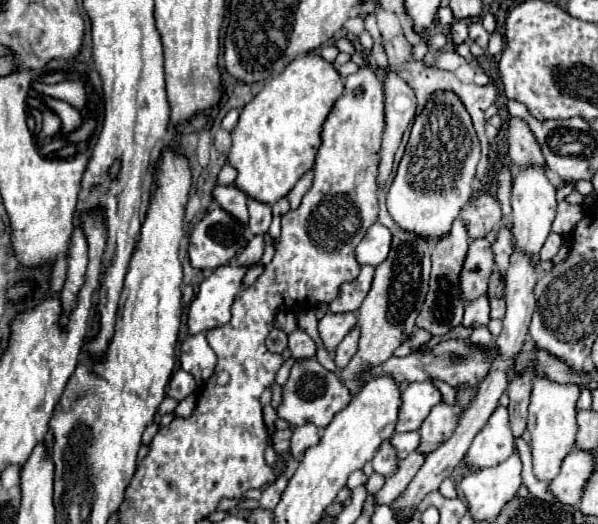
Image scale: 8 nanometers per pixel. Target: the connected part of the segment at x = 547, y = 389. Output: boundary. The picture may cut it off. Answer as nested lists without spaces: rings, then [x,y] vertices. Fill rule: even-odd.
[[[534,377],[532,399],[528,407],[528,431],[532,437],[532,459],[534,459],[534,477],[538,481],[550,483],[562,467],[562,461],[576,447],[576,401],[580,389],[576,385],[558,385],[544,377]]]

